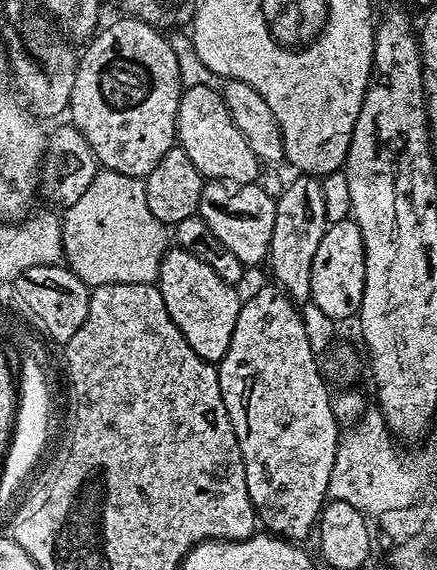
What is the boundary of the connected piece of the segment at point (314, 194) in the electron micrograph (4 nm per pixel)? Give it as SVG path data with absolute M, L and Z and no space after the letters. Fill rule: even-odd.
M303 173L295 176L293 183L285 186L280 196L275 198L274 233L270 237L267 266L272 266L275 286L280 287L293 303L304 305L312 298L310 273L314 265L314 253L328 229L326 201L322 201L322 185L315 175Z

